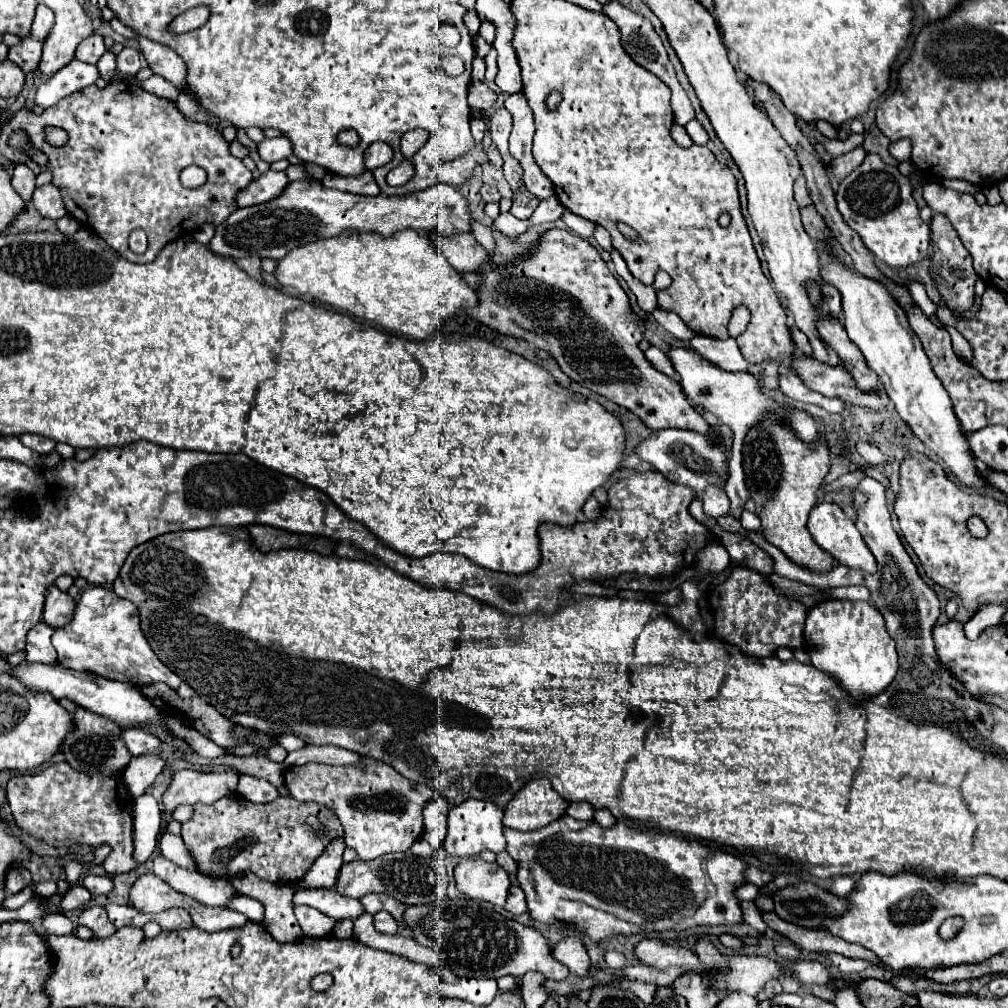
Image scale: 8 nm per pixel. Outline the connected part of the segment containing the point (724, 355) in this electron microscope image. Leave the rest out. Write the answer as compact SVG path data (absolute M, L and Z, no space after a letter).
M697 334L689 346L701 354L705 360L717 364L717 366L723 366L725 370L747 370L747 372L753 372L757 378L763 378L761 376L761 368L759 366L749 366L745 362L745 358L741 356L741 352L737 350L737 344L735 344L735 338L727 338L727 340L713 340L713 338L707 338L707 336L701 336Z

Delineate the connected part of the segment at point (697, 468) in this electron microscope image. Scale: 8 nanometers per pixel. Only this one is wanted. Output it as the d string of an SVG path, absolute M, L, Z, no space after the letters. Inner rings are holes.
M657 430L635 446L635 454L649 462L657 472L661 472L669 482L683 484L693 488L697 494L703 494L707 486L725 486L727 480L727 458L729 452L713 438L691 430Z

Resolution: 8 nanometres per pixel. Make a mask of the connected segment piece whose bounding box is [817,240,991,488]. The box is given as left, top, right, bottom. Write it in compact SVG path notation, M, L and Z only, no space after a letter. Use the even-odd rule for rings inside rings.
M827 240L821 242L817 248L825 264L821 268L821 278L829 284L835 284L843 296L845 330L863 352L867 366L879 376L899 416L907 422L911 432L945 462L945 466L961 484L969 488L989 488L991 482L975 466L969 438L961 430L959 418L955 418L953 402L949 400L947 390L943 390L941 380L933 374L929 358L925 356L917 334L913 334L907 322L905 310L895 302L895 298L883 284L859 276L857 272L845 268L841 262L831 258L827 254Z

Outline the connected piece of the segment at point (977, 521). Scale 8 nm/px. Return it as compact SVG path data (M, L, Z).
M972 516L968 520L968 529L974 537L984 538L988 534L988 528L985 523L977 516Z

